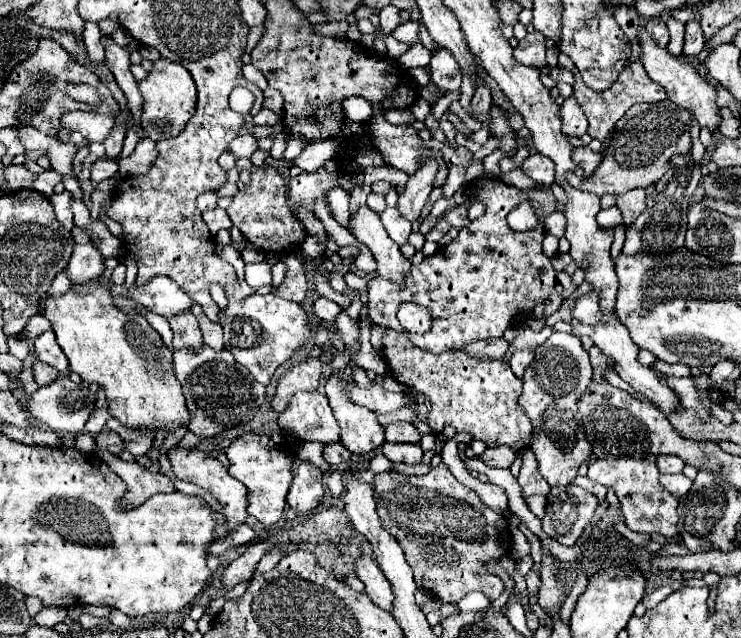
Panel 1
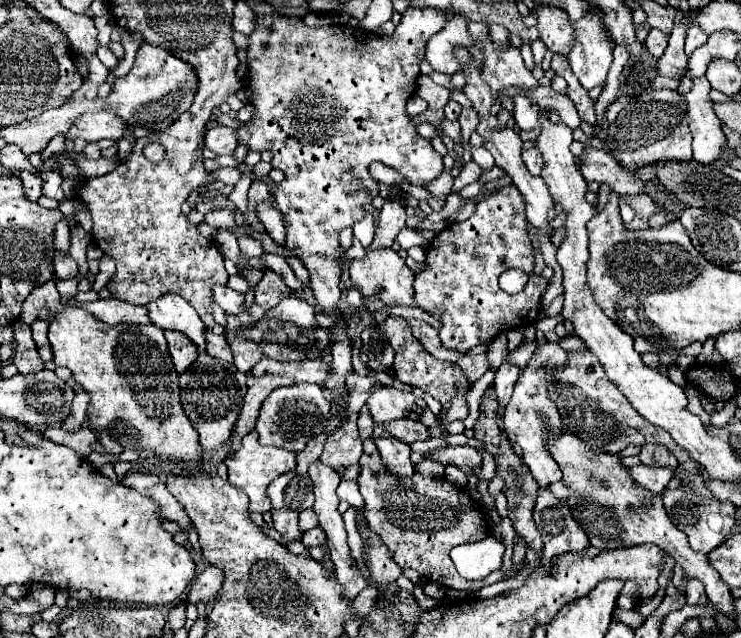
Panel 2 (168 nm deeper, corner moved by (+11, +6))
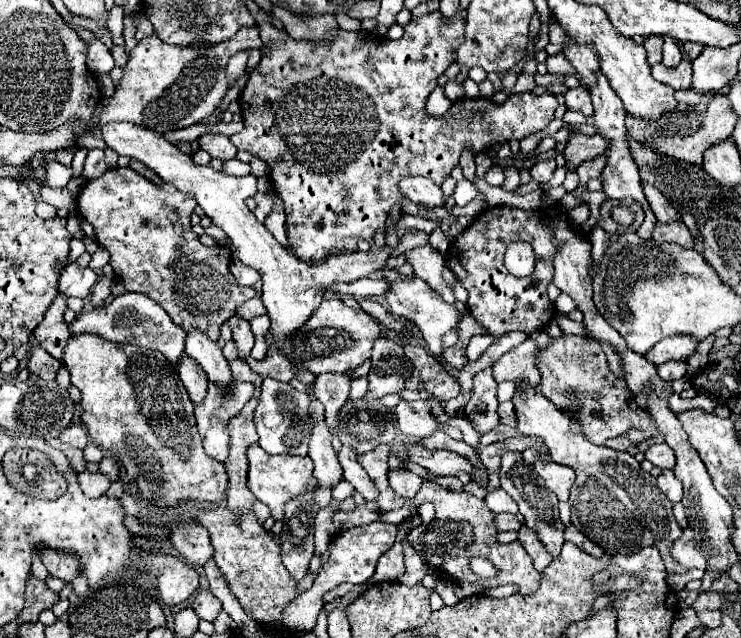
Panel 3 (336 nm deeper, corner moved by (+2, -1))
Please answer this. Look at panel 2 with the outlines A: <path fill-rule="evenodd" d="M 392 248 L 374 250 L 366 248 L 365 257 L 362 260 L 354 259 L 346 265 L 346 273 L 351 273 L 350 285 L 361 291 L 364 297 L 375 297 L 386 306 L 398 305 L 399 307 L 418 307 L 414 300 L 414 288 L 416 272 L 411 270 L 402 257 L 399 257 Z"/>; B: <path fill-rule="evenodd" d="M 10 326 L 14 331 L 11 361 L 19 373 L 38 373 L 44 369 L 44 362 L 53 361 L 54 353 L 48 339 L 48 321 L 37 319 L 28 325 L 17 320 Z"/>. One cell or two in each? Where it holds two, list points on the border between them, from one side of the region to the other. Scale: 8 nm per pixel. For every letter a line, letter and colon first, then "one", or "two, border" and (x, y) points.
A: one
B: two, border (30, 325), (31, 336), (43, 362)

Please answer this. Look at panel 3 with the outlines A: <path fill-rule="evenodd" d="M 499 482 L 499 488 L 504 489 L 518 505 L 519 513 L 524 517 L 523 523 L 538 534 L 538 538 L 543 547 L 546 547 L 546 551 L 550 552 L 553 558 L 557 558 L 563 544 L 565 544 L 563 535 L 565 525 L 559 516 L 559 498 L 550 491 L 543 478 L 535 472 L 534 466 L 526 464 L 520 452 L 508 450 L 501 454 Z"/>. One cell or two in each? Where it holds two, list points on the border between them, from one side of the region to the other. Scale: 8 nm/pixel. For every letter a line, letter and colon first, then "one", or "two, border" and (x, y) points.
A: one

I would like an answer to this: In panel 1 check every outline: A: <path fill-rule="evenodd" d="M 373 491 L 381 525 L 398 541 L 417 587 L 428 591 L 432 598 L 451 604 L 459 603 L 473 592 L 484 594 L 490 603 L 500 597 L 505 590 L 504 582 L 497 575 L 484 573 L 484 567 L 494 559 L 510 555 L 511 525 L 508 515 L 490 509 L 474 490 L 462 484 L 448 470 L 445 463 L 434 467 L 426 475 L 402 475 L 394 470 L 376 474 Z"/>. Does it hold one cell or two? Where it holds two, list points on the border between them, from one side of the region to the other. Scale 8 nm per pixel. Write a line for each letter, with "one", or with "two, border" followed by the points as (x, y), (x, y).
A: one

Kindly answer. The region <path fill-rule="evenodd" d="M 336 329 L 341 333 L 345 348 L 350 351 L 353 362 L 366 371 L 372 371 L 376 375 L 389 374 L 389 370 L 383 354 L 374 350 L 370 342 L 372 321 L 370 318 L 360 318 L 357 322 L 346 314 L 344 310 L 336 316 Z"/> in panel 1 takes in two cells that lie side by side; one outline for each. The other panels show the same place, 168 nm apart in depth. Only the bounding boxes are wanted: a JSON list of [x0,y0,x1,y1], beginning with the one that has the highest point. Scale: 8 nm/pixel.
[[335,310,359,357],[351,318,389,375]]

